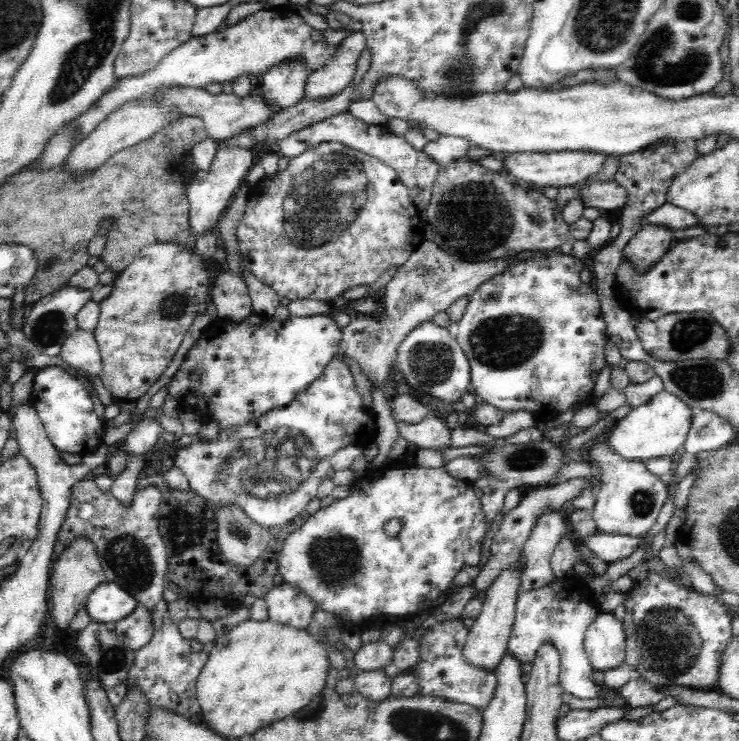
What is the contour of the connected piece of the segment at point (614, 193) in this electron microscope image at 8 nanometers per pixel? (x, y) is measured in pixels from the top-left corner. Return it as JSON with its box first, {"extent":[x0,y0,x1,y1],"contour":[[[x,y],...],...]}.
{"extent":[579,180,628,213],"contour":[[[615,180],[610,182],[594,181],[584,187],[579,194],[586,207],[598,208],[602,213],[623,210],[626,206],[628,191]]]}

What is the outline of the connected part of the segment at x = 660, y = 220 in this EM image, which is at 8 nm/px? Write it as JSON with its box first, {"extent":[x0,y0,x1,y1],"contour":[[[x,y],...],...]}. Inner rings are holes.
{"extent":[640,201,698,230],"contour":[[[666,201],[662,206],[654,208],[652,212],[644,214],[640,218],[640,225],[645,227],[646,225],[664,225],[666,229],[682,230],[684,228],[690,228],[692,226],[698,227],[696,223],[696,217],[688,211],[682,210]]]}

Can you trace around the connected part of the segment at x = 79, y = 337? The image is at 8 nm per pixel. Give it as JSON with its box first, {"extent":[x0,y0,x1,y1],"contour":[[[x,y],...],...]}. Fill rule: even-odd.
{"extent":[60,329,104,378],"contour":[[[80,329],[65,340],[60,362],[72,372],[85,374],[87,378],[100,378],[100,374],[104,372],[95,335]]]}

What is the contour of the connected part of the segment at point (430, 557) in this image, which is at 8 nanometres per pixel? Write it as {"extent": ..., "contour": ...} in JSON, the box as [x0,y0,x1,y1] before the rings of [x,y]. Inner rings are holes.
{"extent":[276,460,487,631],"contour":[[[412,460],[412,464],[398,464],[398,466],[406,466],[408,470],[412,470],[412,476],[372,476],[372,486],[364,488],[364,490],[351,490],[348,497],[344,499],[335,500],[330,506],[319,509],[313,515],[309,515],[308,520],[303,525],[300,525],[288,538],[284,541],[282,550],[276,560],[276,573],[282,577],[282,584],[306,593],[310,601],[315,605],[316,610],[322,610],[338,617],[342,621],[344,629],[351,629],[362,631],[370,628],[374,624],[382,625],[393,622],[396,619],[403,619],[406,616],[416,616],[430,612],[434,607],[434,602],[444,594],[451,584],[454,582],[453,578],[458,576],[458,573],[464,568],[464,564],[468,566],[477,567],[482,558],[482,542],[487,531],[487,522],[485,521],[485,514],[480,504],[480,499],[475,495],[473,488],[466,488],[466,484],[460,484],[456,478],[452,477],[445,470],[440,469],[440,472],[430,472],[431,468],[420,468]],[[390,518],[400,518],[404,525],[401,532],[395,538],[389,538],[382,526],[390,520]]]}

